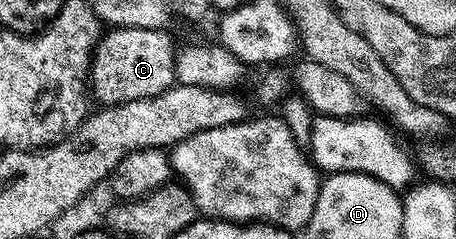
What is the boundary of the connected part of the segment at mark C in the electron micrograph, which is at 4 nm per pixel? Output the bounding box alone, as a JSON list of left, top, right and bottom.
[89,26,177,107]

